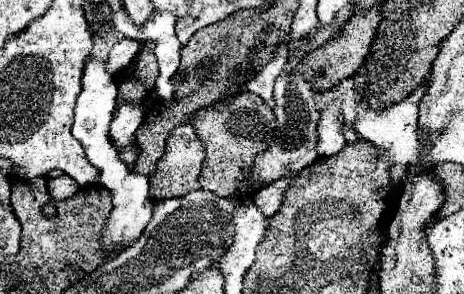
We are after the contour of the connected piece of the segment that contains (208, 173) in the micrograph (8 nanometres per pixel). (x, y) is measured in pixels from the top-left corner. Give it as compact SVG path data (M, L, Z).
M240 93L236 99L224 99L224 103L216 103L216 107L200 107L200 111L192 115L190 123L206 151L204 167L198 179L200 187L220 197L230 197L236 193L240 181L248 177L254 157L272 143L276 127L272 109L254 93Z

